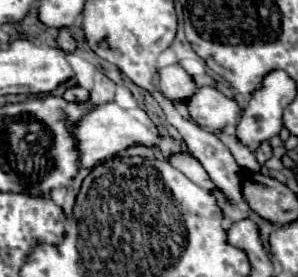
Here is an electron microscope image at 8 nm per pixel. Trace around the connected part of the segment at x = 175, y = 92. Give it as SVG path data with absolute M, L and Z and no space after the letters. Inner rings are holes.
M180 64L164 66L158 70L158 74L160 74L160 92L172 102L182 102L196 92L196 82Z

